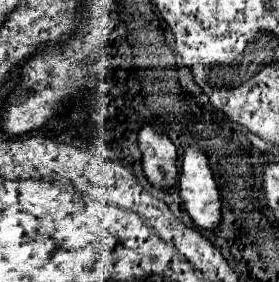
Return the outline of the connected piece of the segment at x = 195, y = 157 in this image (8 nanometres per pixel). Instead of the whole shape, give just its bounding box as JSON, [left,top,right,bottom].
[180,147,222,231]

